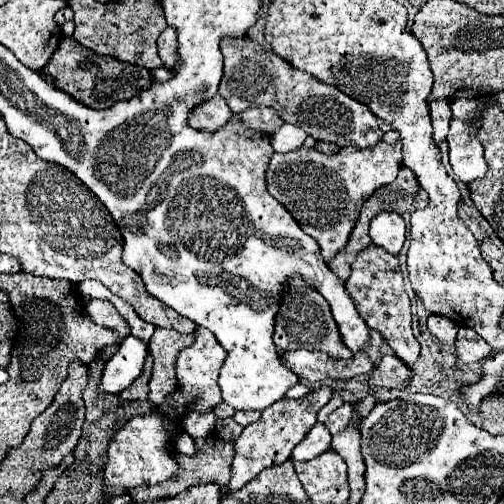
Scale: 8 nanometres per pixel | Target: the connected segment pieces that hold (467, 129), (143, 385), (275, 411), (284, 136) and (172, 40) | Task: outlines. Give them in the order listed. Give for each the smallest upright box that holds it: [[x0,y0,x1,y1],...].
[[447,120,487,184],[119,356,153,402],[227,386,331,492],[271,124,307,152],[157,26,179,70]]

